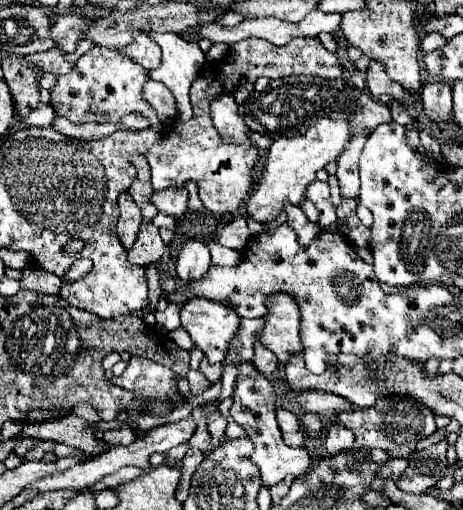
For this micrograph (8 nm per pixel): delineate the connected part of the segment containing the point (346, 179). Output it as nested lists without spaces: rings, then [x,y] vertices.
[[[359,134],[351,140],[351,146],[339,156],[339,170],[337,170],[337,178],[339,178],[339,190],[341,190],[341,198],[359,198],[360,177],[359,177],[359,159],[363,144],[367,140],[367,134]]]

